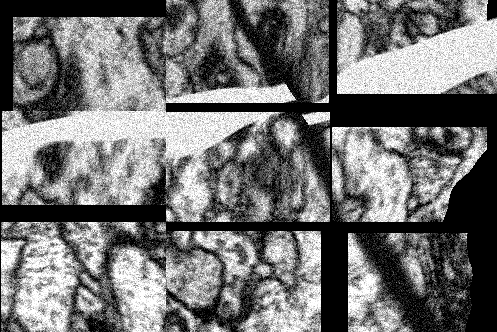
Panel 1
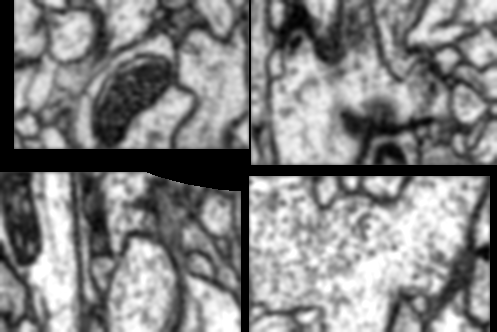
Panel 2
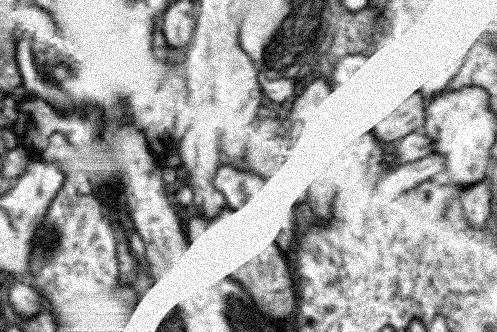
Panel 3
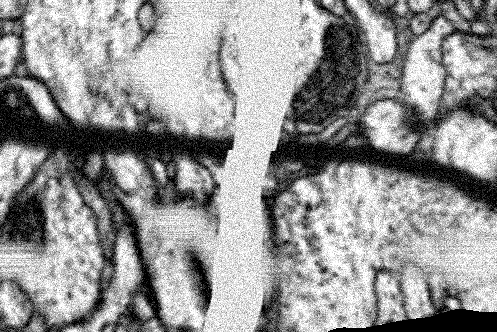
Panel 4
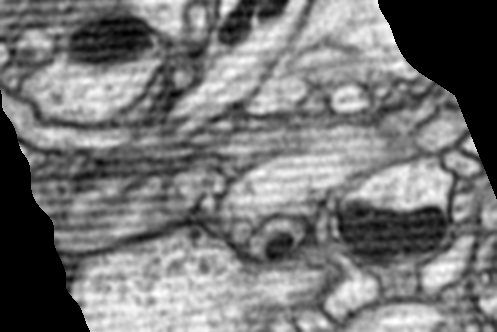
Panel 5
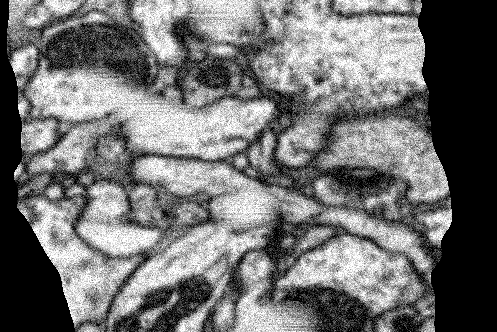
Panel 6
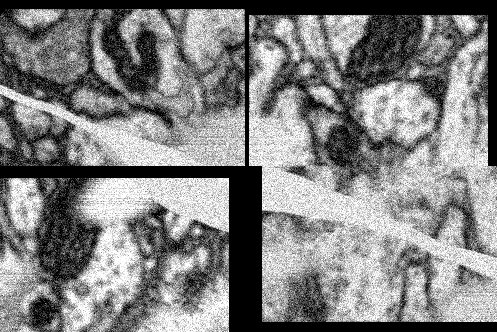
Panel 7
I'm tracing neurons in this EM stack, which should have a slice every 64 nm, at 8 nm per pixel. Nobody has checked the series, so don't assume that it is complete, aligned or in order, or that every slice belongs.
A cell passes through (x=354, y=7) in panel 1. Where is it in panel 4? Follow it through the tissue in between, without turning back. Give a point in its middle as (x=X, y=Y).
(x=420, y=23)

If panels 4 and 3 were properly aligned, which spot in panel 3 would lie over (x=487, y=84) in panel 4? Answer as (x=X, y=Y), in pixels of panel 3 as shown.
(x=496, y=83)

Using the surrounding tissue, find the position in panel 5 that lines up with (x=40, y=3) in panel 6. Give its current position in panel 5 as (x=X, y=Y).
(x=463, y=266)

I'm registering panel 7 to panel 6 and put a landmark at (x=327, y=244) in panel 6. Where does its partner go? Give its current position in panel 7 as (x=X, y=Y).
(x=133, y=250)

